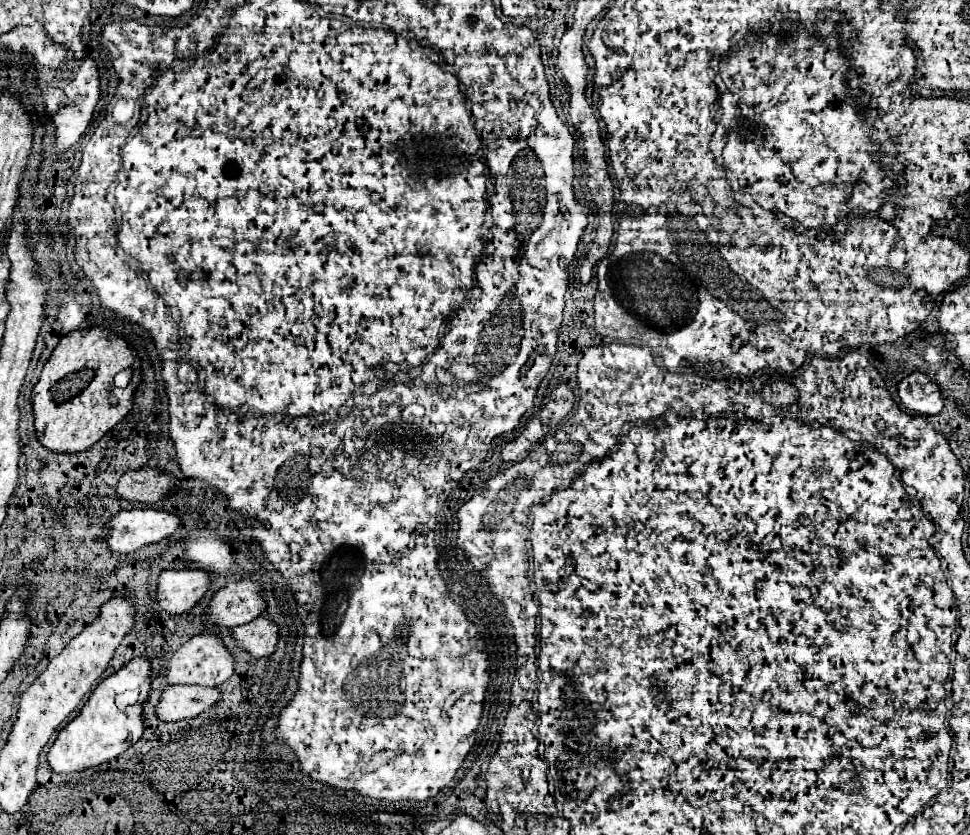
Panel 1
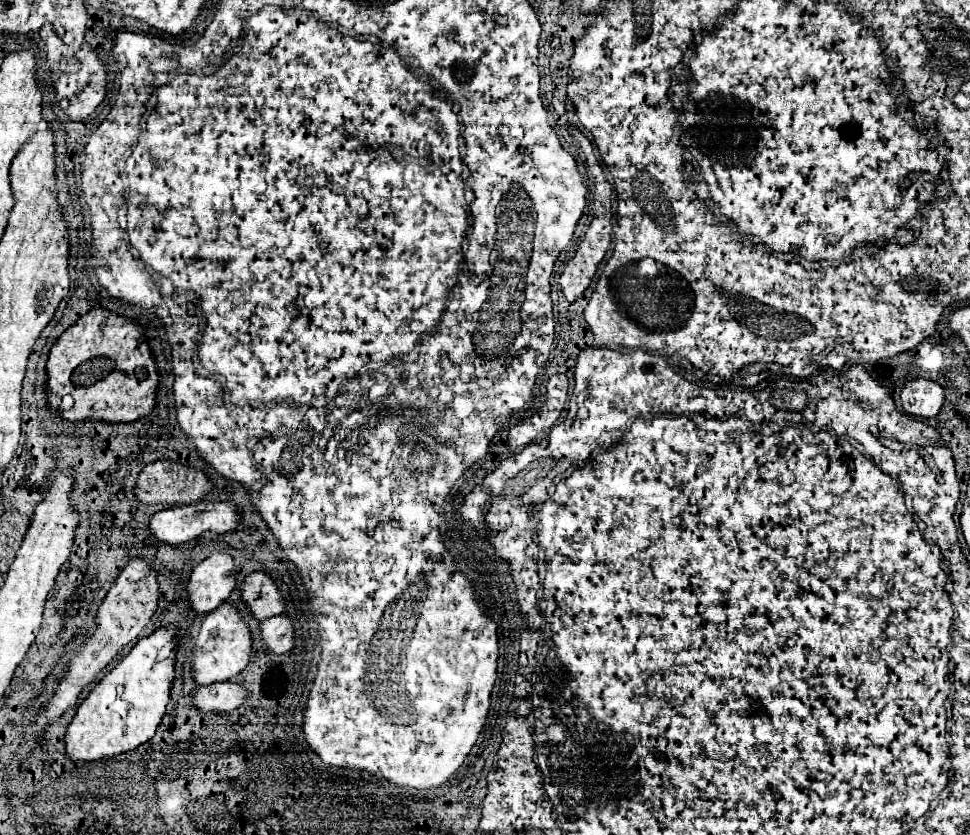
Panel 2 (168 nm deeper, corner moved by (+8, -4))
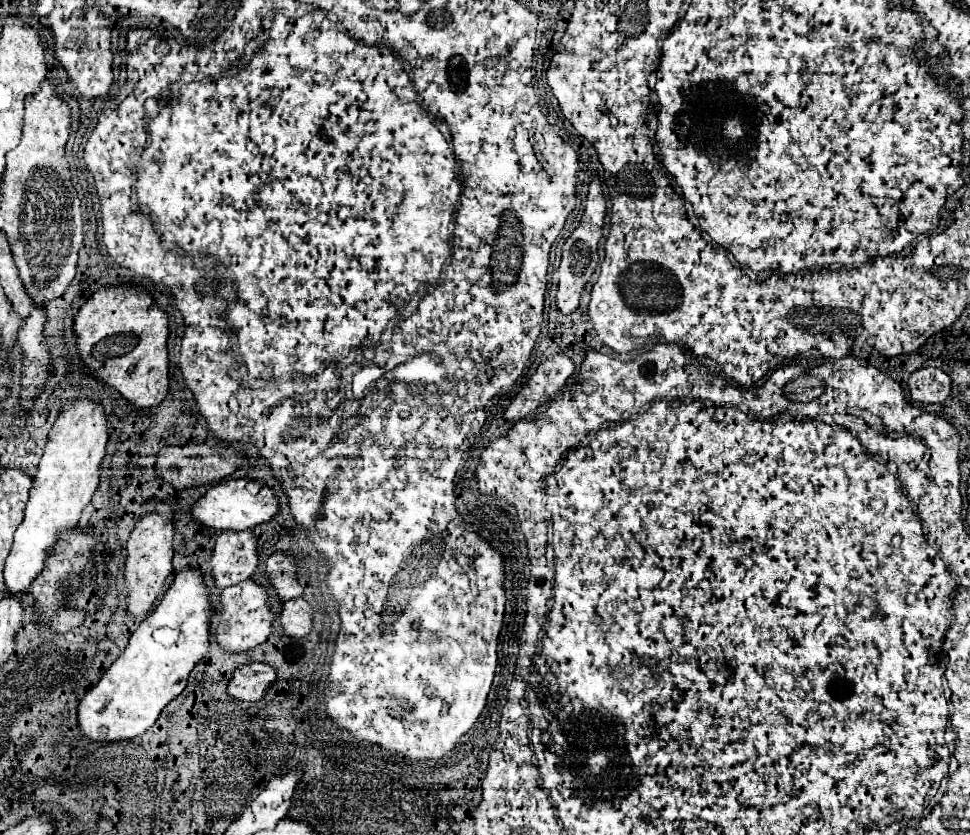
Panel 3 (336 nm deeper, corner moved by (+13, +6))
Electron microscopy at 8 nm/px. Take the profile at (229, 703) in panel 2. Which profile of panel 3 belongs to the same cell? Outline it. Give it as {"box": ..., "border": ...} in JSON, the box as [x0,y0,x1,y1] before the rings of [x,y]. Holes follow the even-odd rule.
{"box":[228,663,276,701],"border":[[[250,663],[238,667],[228,681],[228,695],[240,701],[258,701],[266,689],[276,681],[276,669],[264,663]]]}

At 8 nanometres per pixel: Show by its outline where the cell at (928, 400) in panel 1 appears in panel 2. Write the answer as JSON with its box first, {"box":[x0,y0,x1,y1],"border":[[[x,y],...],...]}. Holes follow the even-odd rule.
{"box":[901,379,945,419],"border":[[[913,379],[901,391],[903,411],[919,419],[935,417],[941,411],[943,401],[945,401],[943,387],[931,379]]]}

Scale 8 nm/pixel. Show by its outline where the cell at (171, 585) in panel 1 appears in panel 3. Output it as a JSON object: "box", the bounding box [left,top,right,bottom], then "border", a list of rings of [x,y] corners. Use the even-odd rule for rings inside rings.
{"box":[210,531,256,591],"border":[[[224,531],[210,557],[214,587],[222,591],[248,579],[256,571],[256,561],[256,541],[250,531]]]}

